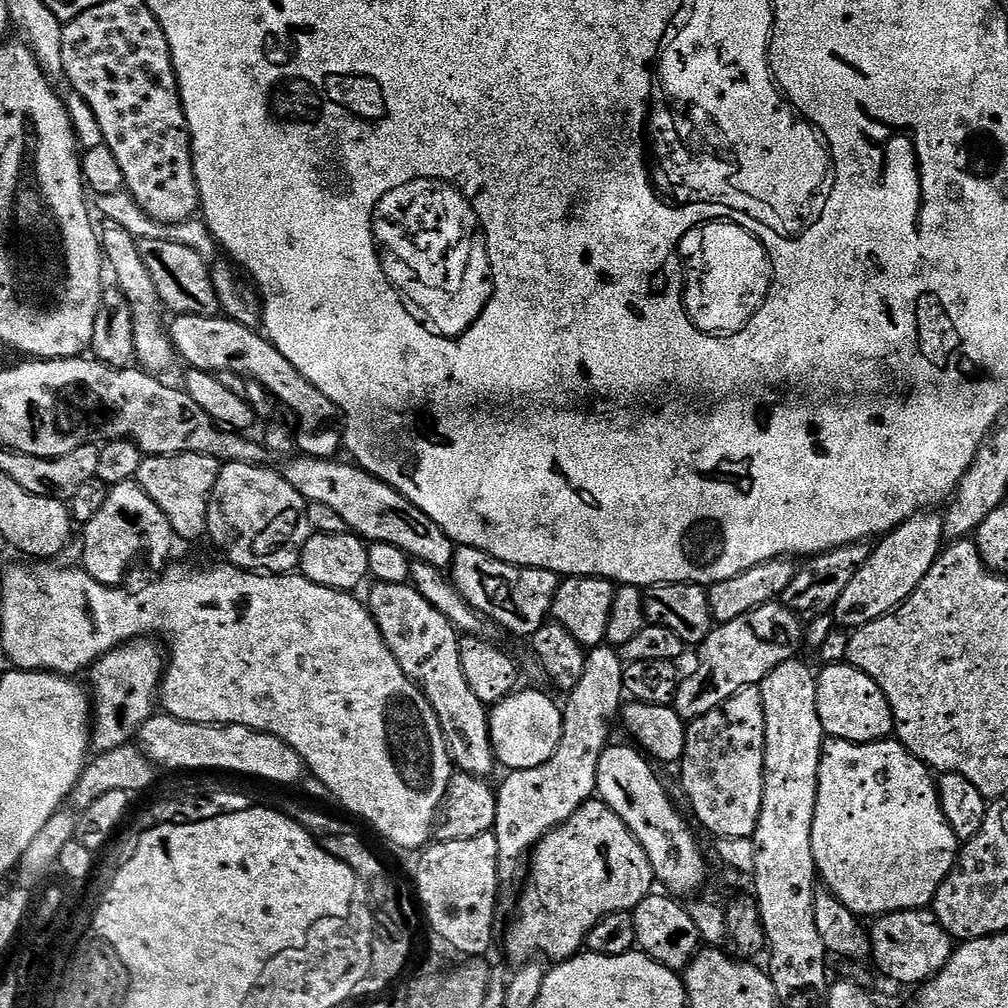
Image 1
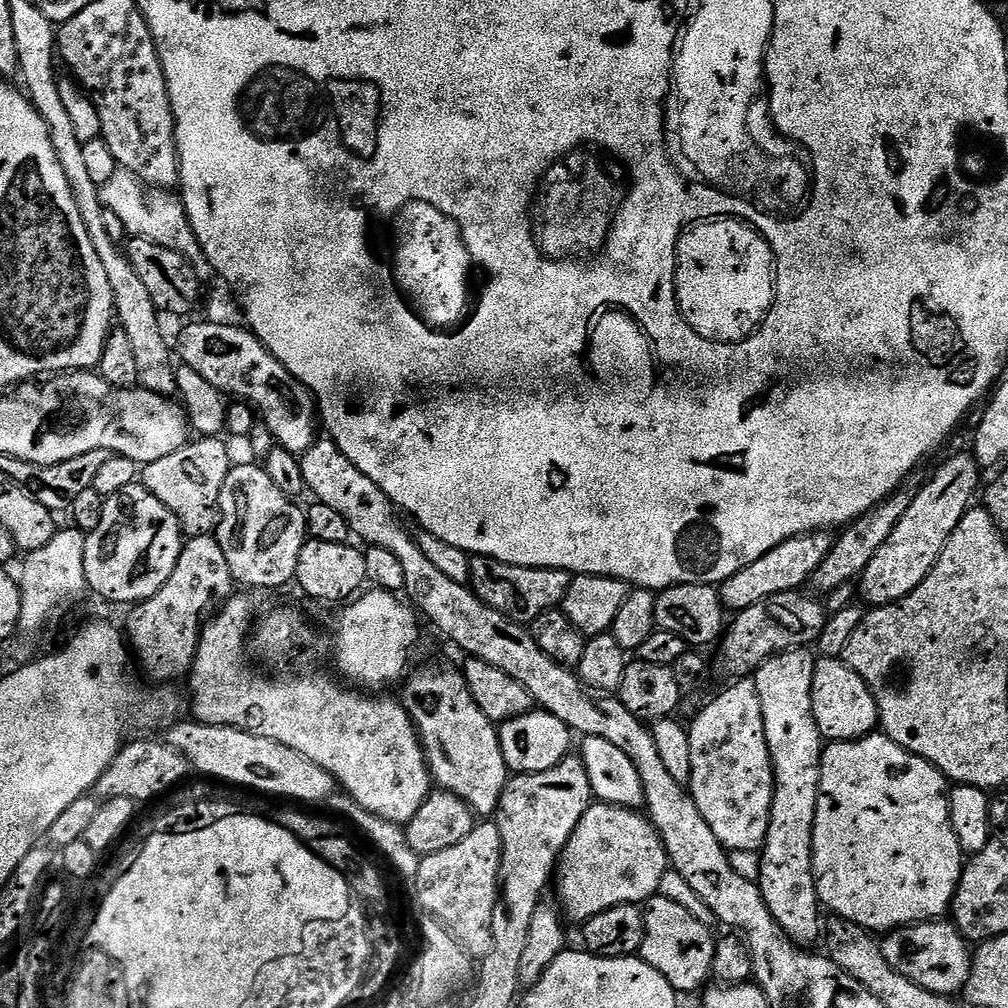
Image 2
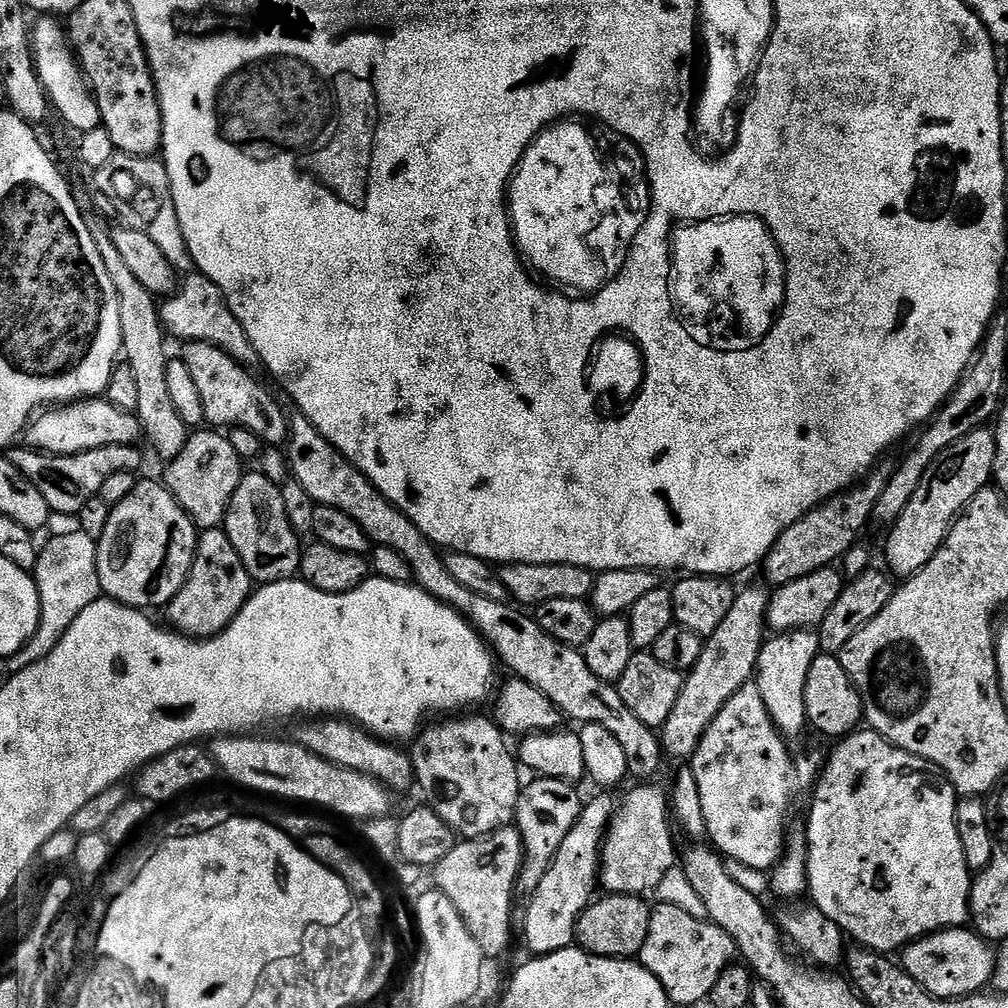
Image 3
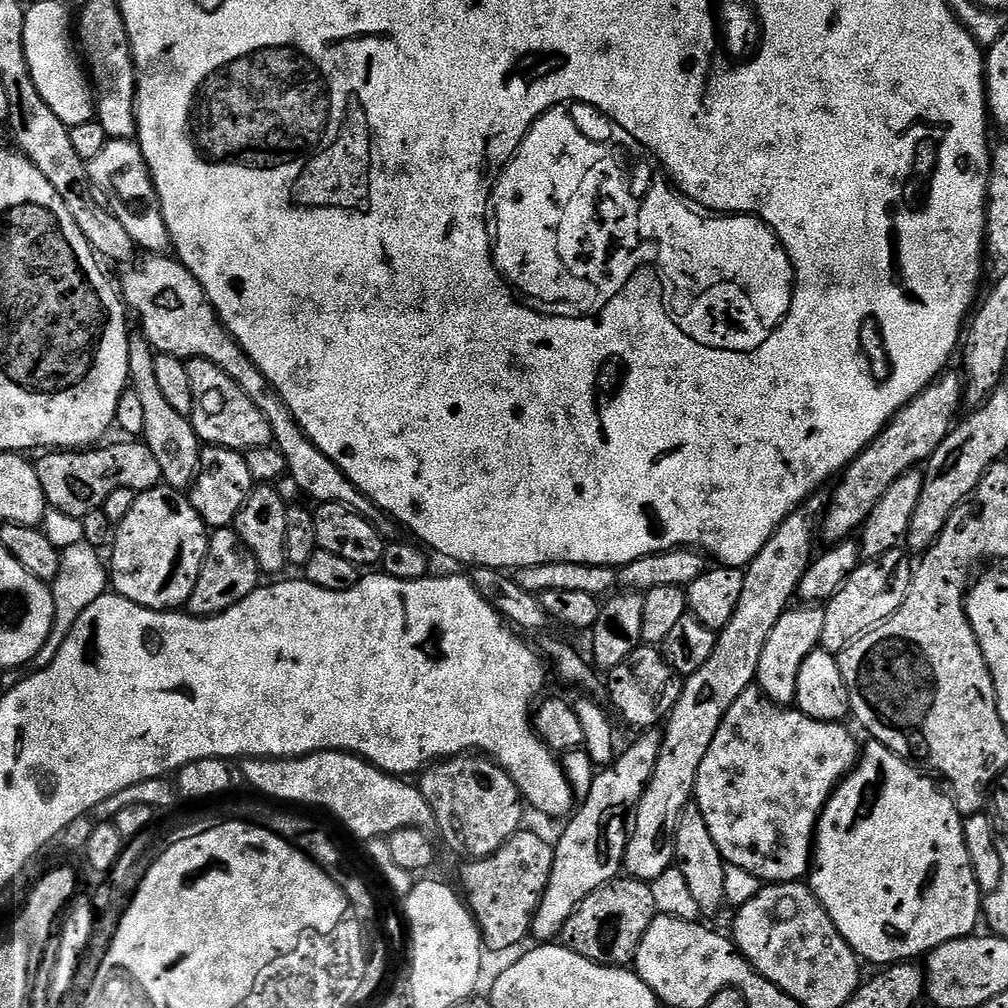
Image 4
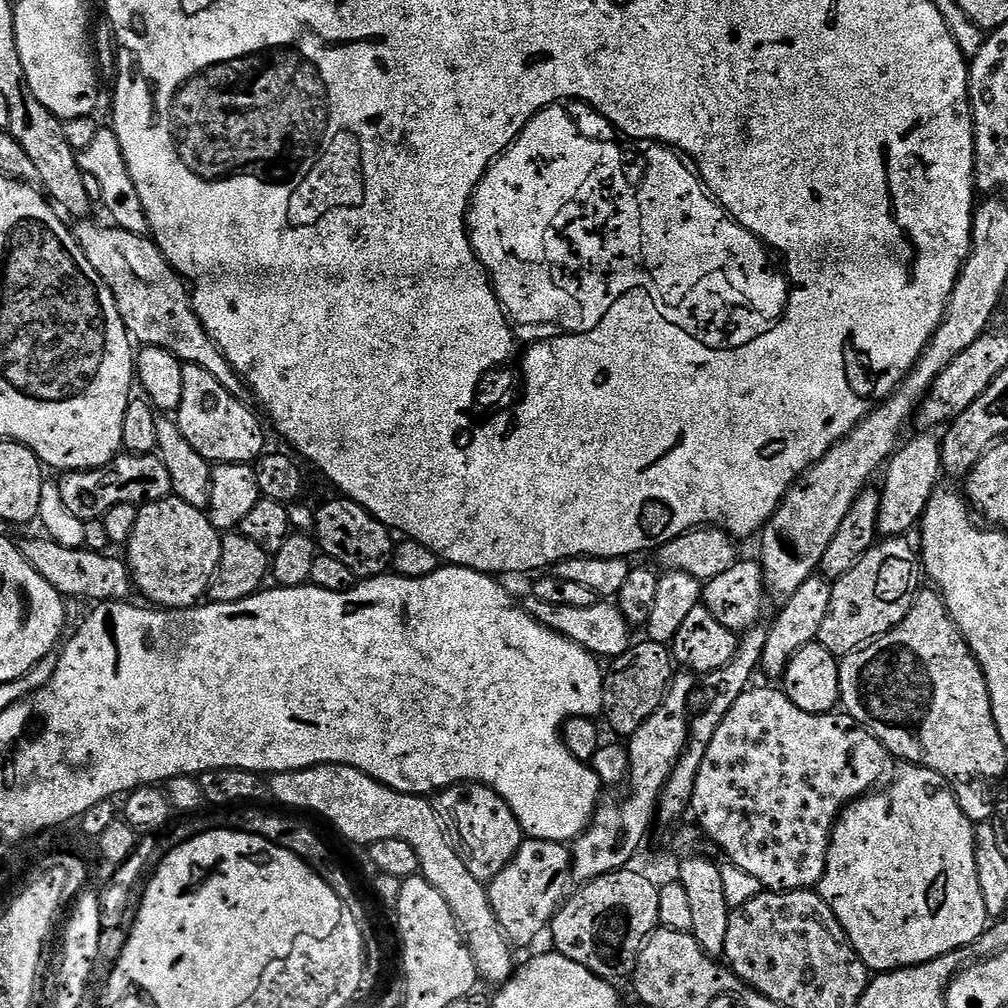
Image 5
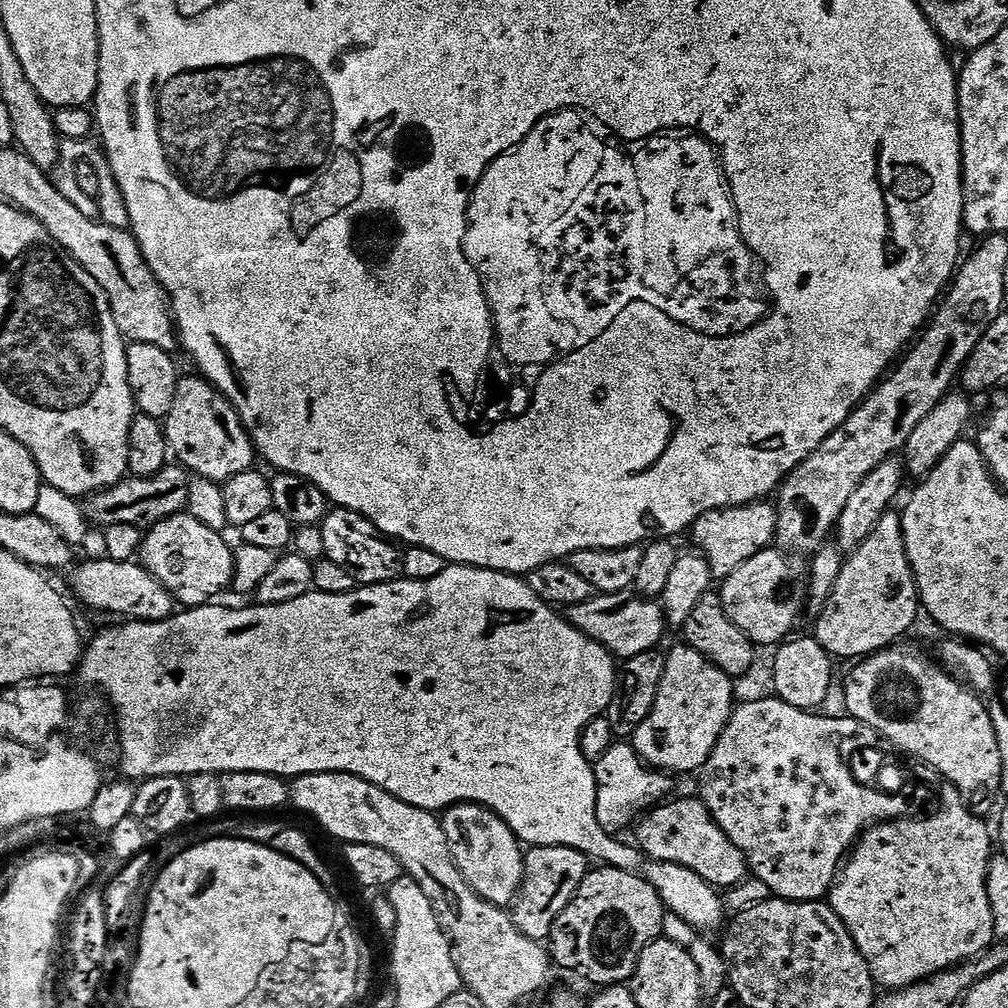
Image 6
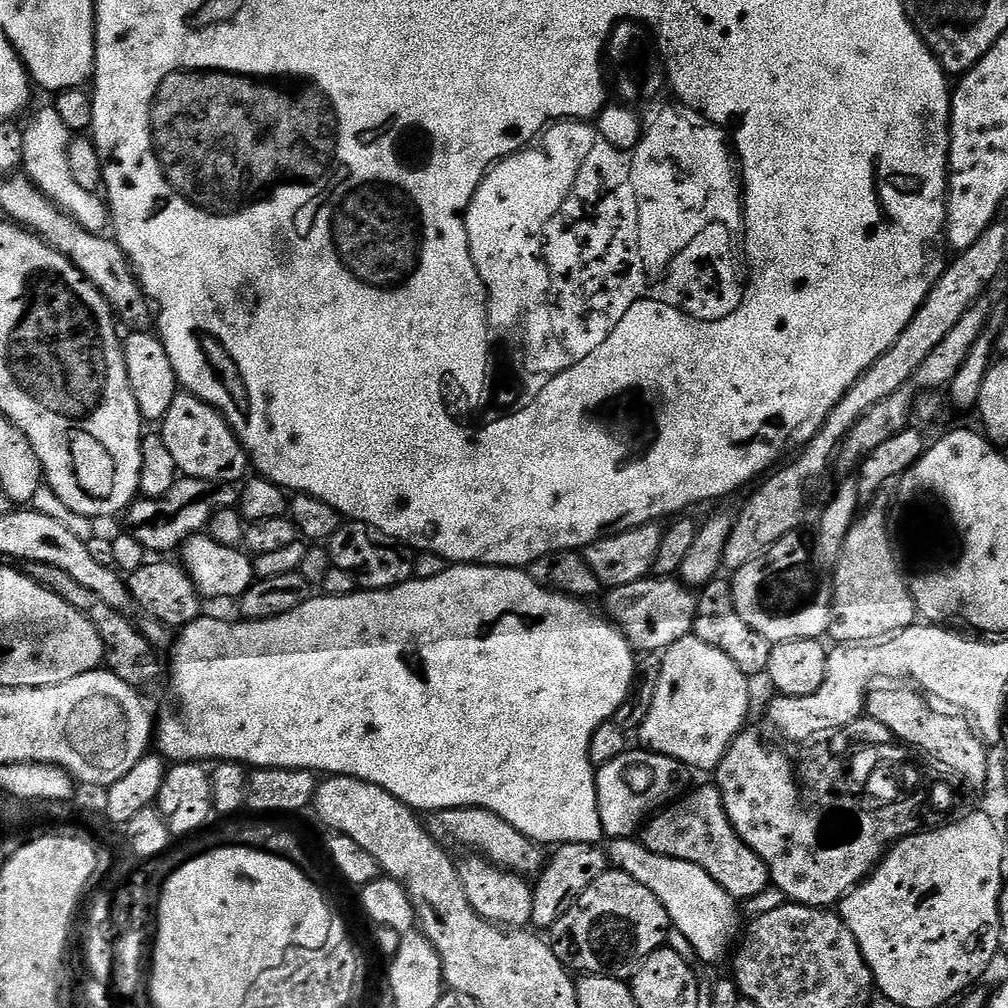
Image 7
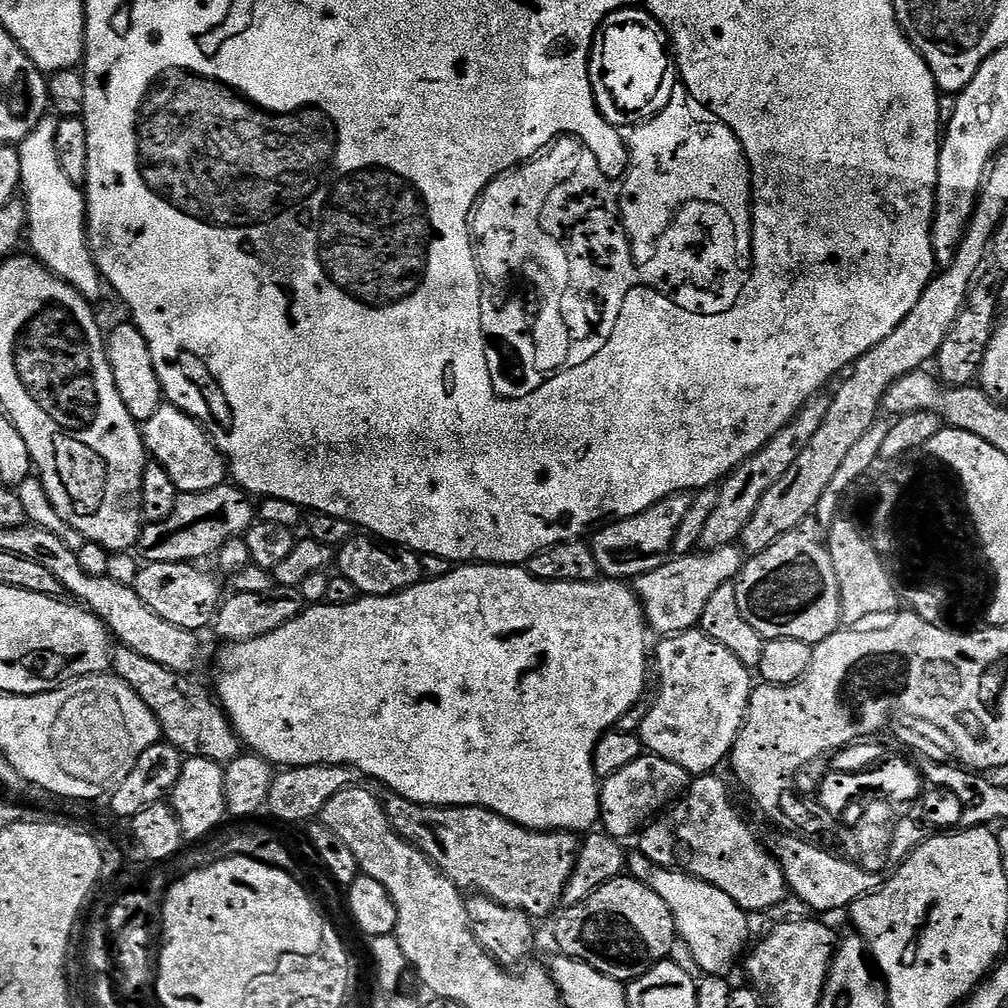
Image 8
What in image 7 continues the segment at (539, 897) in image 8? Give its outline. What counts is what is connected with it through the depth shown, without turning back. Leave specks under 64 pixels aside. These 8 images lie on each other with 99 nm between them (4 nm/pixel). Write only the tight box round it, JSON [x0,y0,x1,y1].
[426,808,546,878]

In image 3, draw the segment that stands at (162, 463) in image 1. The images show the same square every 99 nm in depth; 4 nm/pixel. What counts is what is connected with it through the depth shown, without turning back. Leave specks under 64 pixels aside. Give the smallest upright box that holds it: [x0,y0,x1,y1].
[162,430,242,530]

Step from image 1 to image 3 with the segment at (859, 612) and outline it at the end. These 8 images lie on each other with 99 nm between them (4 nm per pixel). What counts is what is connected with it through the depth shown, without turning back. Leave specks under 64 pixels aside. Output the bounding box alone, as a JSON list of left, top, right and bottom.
[884,426,996,577]

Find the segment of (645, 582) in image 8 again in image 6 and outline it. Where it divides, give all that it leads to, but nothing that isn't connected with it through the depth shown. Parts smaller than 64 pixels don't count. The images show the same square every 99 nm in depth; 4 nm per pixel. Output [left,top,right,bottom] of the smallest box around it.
[566,590,666,662]

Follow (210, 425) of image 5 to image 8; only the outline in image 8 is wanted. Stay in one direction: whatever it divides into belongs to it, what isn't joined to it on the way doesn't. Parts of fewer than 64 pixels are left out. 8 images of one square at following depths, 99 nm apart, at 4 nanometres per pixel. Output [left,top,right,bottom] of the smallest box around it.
[142,402,229,492]

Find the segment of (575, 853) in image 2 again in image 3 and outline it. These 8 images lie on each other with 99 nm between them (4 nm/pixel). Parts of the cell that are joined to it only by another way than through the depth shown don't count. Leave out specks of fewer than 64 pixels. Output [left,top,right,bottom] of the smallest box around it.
[598,782,678,896]

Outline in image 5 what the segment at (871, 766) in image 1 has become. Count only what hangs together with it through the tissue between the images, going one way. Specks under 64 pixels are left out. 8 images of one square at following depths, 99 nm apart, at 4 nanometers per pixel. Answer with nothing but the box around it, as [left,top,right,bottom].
[818,769,990,974]

